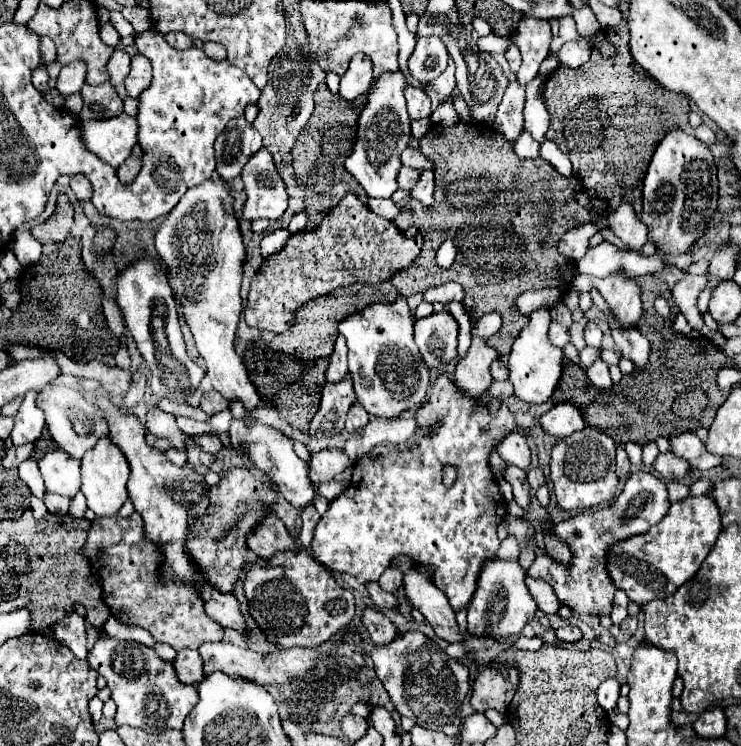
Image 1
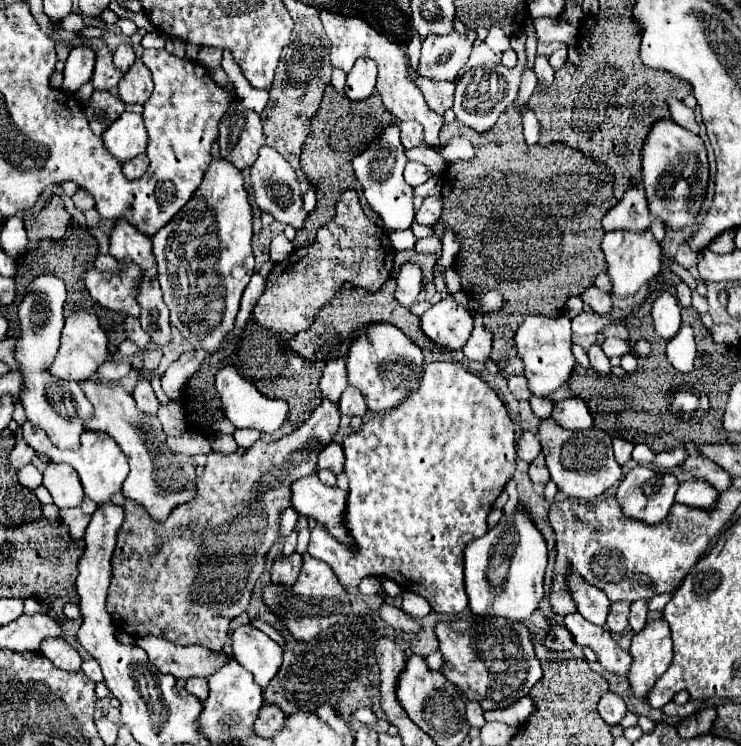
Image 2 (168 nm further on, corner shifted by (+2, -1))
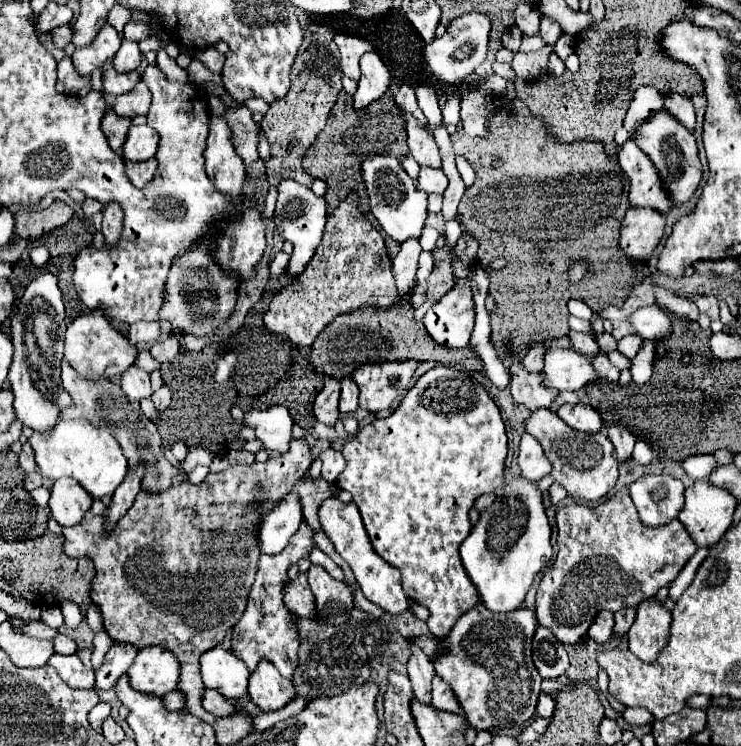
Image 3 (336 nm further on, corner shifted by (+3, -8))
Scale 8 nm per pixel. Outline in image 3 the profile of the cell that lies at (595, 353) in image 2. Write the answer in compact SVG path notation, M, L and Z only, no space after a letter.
M569 331L569 337L571 337L575 349L577 349L579 353L583 353L585 357L597 357L597 355L599 355L599 345L597 345L597 341L595 341L593 335Z

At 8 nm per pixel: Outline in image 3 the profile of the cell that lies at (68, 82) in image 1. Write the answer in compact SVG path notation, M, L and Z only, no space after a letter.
M105 23L89 47L75 49L71 59L73 59L77 75L89 77L95 69L101 69L103 63L119 51L119 45L121 45L121 37L119 37L117 29L109 23Z

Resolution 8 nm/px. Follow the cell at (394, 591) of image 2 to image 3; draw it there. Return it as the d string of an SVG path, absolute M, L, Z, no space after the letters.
M329 497L321 503L319 507L319 521L323 525L325 535L331 539L331 543L335 545L335 551L347 561L347 565L351 567L363 595L373 601L375 605L383 607L385 611L399 615L403 611L409 609L409 599L401 587L401 573L397 569L393 569L387 561L383 561L375 551L373 545L365 533L361 515L357 505L351 503L343 503L339 497Z

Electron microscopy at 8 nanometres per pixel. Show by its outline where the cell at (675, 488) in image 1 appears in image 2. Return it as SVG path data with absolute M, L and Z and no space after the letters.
M692 478L692 480L686 480L680 484L678 494L676 494L676 502L692 506L692 508L708 510L708 508L716 508L718 494L720 492L714 490L714 486L710 486L708 482Z

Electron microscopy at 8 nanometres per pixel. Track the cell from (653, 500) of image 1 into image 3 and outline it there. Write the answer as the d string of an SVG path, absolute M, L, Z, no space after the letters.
M643 475L629 485L629 495L639 519L647 527L659 527L677 517L683 505L683 483L671 475Z

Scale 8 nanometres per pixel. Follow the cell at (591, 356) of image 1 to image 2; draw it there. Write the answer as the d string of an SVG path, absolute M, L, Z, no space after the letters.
M606 338L602 344L602 350L606 352L608 358L612 356L624 356L630 352L630 340L624 338Z

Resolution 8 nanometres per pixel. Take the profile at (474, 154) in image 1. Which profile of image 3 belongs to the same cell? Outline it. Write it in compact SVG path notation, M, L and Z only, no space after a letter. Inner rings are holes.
M515 101L511 111L497 113L489 123L491 135L485 141L465 137L465 133L453 133L453 149L465 157L475 169L475 183L465 191L459 203L459 217L463 229L479 243L475 267L489 269L491 261L503 257L507 265L501 271L489 273L489 295L497 303L497 311L507 307L507 325L491 325L491 343L497 357L513 355L519 361L529 347L525 343L543 343L565 337L569 333L569 299L585 301L593 311L601 311L607 305L623 305L629 295L629 287L635 281L645 281L649 269L645 265L629 265L625 255L617 247L617 233L627 203L629 181L619 165L613 165L603 151L601 143L559 143L545 135L545 123L531 117L529 109ZM573 259L589 261L589 273L581 283L569 281L569 269Z

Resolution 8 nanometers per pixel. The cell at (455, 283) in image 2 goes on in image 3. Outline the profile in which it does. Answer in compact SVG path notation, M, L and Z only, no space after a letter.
M423 229L423 233L421 233L421 239L419 239L421 243L421 247L423 247L423 251L431 251L433 247L435 247L435 241L439 239L439 231L437 229Z

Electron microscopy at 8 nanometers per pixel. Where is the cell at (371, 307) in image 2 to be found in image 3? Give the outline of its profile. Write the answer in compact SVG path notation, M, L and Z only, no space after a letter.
M399 303L389 309L359 307L355 311L335 317L311 345L309 361L311 365L327 377L349 377L353 369L363 363L377 363L389 359L417 359L417 361L437 361L443 365L457 365L469 361L469 349L445 349L437 345L423 323L413 319L413 307L409 303Z

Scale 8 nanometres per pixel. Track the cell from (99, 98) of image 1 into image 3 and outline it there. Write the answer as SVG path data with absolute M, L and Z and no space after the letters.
M107 107L105 117L101 121L101 131L109 141L109 147L117 153L121 153L121 141L125 141L125 133L131 127L129 117L119 117L111 107Z

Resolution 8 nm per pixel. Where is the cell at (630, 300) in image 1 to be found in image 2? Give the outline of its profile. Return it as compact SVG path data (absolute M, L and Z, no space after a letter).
M630 230L606 232L606 236L602 240L602 250L604 250L606 262L608 262L608 276L614 284L612 294L616 294L616 296L636 294L642 284L646 284L648 280L652 280L660 272L662 250L660 250L660 242L656 242L656 238L650 230L644 230L644 232L630 232Z

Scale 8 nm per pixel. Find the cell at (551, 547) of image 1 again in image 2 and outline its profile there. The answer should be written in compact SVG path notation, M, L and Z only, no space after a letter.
M572 574L568 576L568 584L570 584L570 592L574 596L576 608L578 612L592 624L596 626L604 626L606 624L606 616L608 616L608 608L610 608L610 600L606 598L606 594L594 586L588 586L580 576Z

